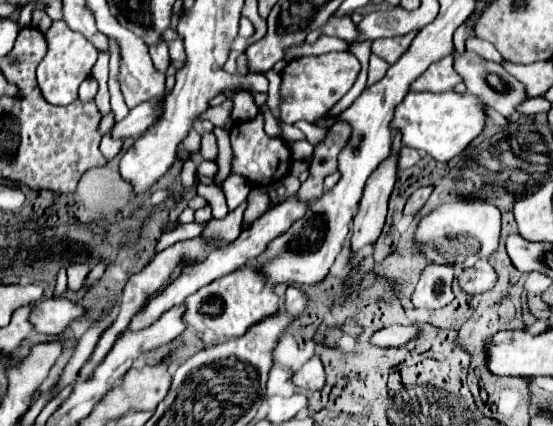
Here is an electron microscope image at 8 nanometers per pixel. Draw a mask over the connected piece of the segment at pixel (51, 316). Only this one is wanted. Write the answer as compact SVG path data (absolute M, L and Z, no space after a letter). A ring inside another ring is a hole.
M63 296L47 298L47 300L43 298L33 306L33 310L29 314L29 322L33 324L35 332L59 336L65 332L65 328L73 320L81 318L83 314L85 314L85 310L79 304L75 304Z

